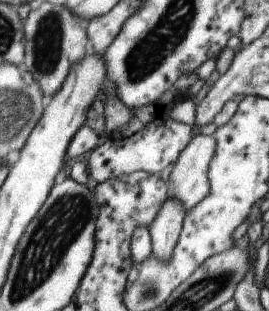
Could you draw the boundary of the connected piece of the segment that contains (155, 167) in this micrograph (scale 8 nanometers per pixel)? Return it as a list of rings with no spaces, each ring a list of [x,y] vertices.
[[[171,87],[155,101],[133,108],[133,117],[121,126],[113,128],[105,142],[92,151],[87,168],[91,177],[100,184],[105,180],[138,171],[158,174],[169,163],[174,163],[194,134],[191,126],[169,116],[175,104],[183,101],[185,97],[186,94],[173,92]]]

